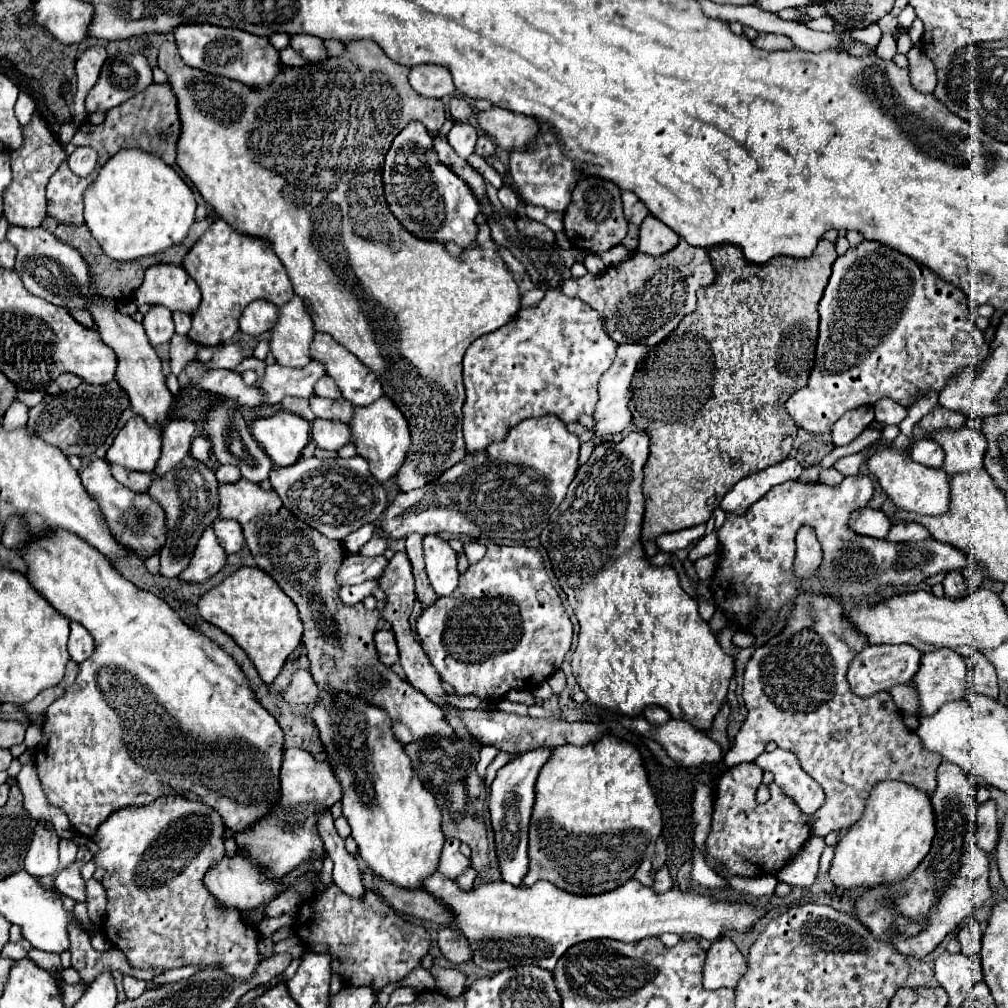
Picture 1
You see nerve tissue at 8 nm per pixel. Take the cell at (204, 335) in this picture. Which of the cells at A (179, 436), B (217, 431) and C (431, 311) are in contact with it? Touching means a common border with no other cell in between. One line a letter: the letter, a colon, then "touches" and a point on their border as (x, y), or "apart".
A: apart
B: apart
C: touches (261, 238)

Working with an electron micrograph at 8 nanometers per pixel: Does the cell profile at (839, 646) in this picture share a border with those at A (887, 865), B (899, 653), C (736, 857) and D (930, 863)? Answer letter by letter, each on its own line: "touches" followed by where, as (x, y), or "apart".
A: touches (883, 781)
B: touches (848, 680)
C: touches (740, 762)
D: touches (935, 779)

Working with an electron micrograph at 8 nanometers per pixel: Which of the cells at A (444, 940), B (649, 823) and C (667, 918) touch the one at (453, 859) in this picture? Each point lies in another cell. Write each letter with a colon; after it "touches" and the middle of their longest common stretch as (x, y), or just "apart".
A: apart
B: apart
C: touches (445, 876)

